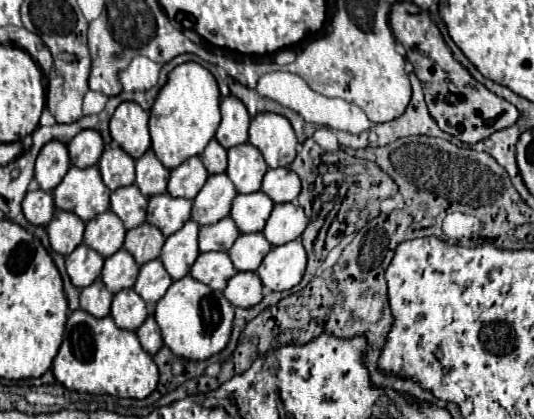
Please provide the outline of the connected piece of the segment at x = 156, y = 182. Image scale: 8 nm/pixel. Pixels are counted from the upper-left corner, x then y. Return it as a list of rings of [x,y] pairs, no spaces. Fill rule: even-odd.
[[[149,149],[141,159],[135,161],[137,171],[137,187],[145,197],[153,197],[167,191],[169,181],[169,169],[161,165],[161,161],[155,157],[155,153]]]

